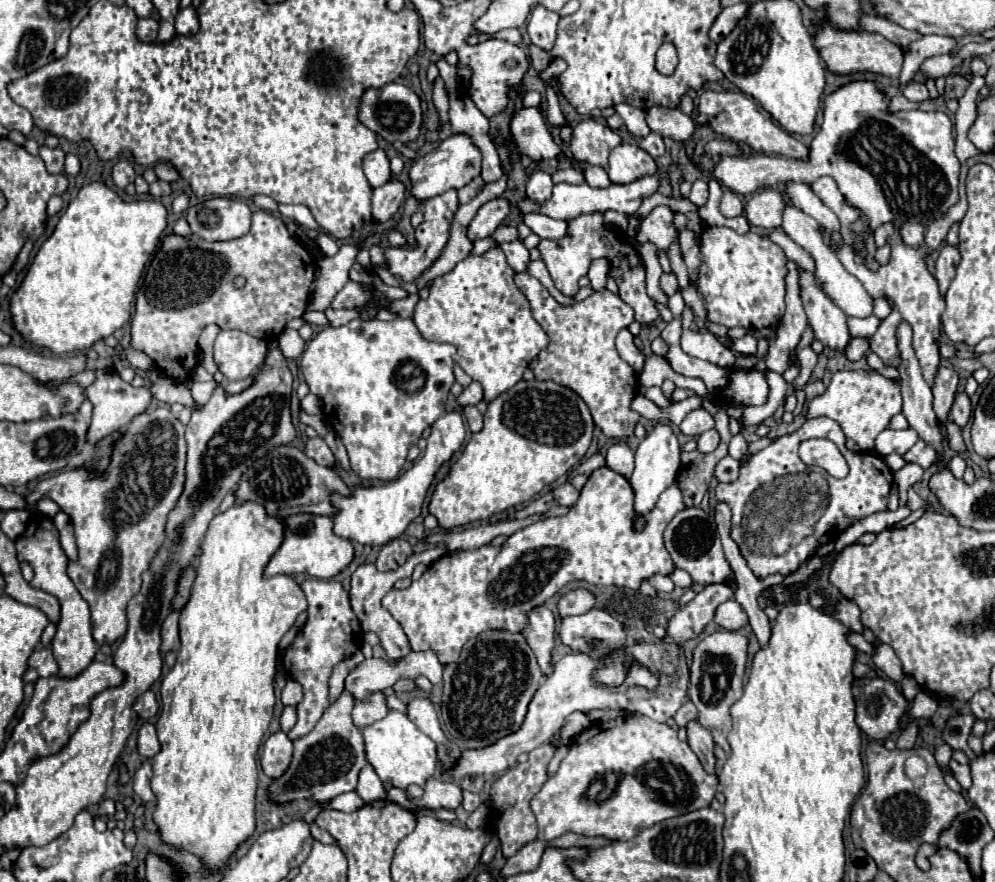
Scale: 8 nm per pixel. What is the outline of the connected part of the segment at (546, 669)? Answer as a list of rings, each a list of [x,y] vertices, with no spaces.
[[[540,605],[528,613],[528,627],[522,631],[528,645],[536,653],[542,673],[552,673],[552,649],[554,649],[554,613]]]

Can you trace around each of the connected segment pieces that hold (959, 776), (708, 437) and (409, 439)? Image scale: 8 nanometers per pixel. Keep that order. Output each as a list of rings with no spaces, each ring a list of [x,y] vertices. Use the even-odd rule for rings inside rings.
[[[950,759],[950,769],[954,771],[954,779],[968,791],[970,785],[972,785],[972,779],[970,779],[970,765],[960,765],[956,759]]]
[[[710,429],[710,431],[704,431],[700,437],[698,437],[698,451],[702,453],[710,453],[718,447],[718,441],[720,441],[720,435],[716,429]]]
[[[354,319],[344,327],[336,327],[336,329],[326,327],[310,341],[300,361],[304,381],[308,383],[310,393],[322,399],[326,419],[330,427],[336,431],[336,435],[342,439],[350,457],[350,465],[360,479],[390,481],[398,477],[398,473],[406,463],[410,445],[418,443],[422,431],[430,427],[444,413],[446,397],[454,383],[454,375],[452,375],[454,355],[456,355],[456,347],[426,341],[416,329],[412,319],[394,319],[394,321]],[[406,361],[414,361],[418,373],[412,373],[410,377],[398,375],[396,371]]]

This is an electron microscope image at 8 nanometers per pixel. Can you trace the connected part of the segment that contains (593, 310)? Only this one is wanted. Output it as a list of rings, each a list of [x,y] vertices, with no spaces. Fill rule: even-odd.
[[[516,273],[514,283],[528,297],[532,305],[532,317],[550,337],[548,347],[540,351],[532,369],[536,379],[550,379],[576,391],[588,405],[594,423],[604,431],[604,435],[614,439],[632,435],[634,425],[640,419],[640,415],[630,409],[630,403],[636,397],[638,377],[634,369],[620,359],[614,341],[618,331],[634,321],[634,311],[608,289],[592,293],[580,303],[562,305],[538,279],[528,273]]]

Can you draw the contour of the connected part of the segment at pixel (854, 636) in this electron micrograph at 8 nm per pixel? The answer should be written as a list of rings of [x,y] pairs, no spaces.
[[[852,631],[848,637],[848,640],[852,646],[854,646],[856,649],[867,653],[869,655],[872,655],[874,653],[873,646],[868,643],[862,634]]]

